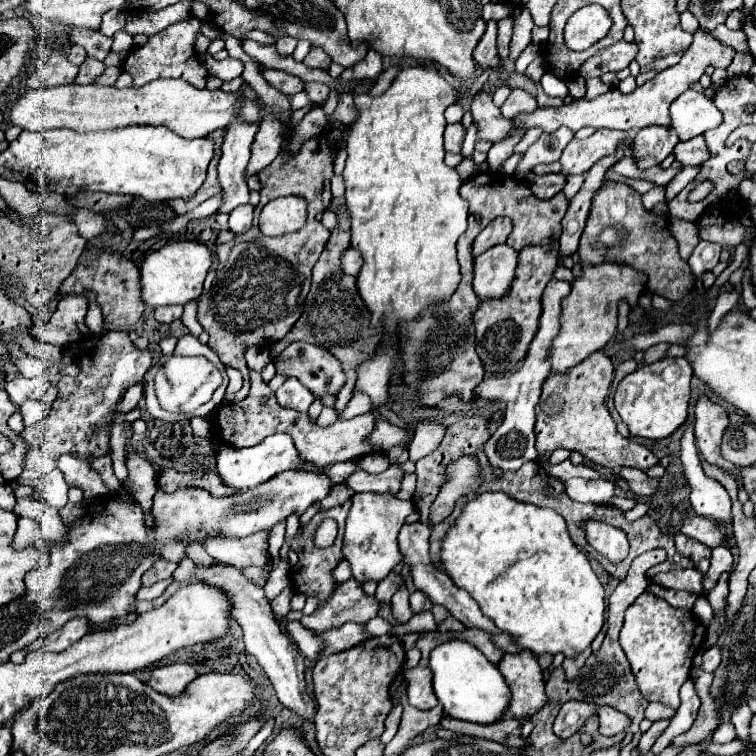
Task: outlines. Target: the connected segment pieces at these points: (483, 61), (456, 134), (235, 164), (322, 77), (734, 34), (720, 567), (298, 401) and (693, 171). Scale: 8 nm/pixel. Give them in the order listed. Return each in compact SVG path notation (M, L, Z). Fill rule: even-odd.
M488 21L484 37L474 51L474 59L482 69L492 67L496 71L498 65L500 65L500 57L498 57L498 51L496 51L496 37L498 37L498 23Z
M460 123L454 125L446 125L444 131L444 149L452 151L452 153L460 153L460 145L464 141L464 129Z
M234 121L224 135L222 143L222 157L218 163L218 181L222 187L222 205L218 213L230 213L240 203L248 203L248 183L244 179L248 161L250 161L250 147L258 125Z
M242 39L242 49L246 55L254 57L258 63L262 63L264 67L272 67L272 69L282 69L290 75L296 75L304 81L320 81L332 89L344 89L348 87L346 81L340 81L340 79L334 79L330 77L330 73L326 69L310 69L306 67L304 63L298 63L294 61L294 57L284 57L276 51L274 43L270 45L262 45L258 41L250 41L250 39Z
M720 25L712 31L712 35L716 35L722 43L734 47L736 51L748 51L748 45L746 45L746 35L742 31L730 31L726 25Z
M720 545L720 547L714 547L714 549L712 549L710 569L708 569L708 573L704 575L704 577L706 577L706 583L704 583L706 593L708 593L710 589L714 589L714 585L718 583L718 579L720 579L720 575L722 575L724 571L732 571L732 565L734 565L734 559L732 559L732 553L730 553L730 549L728 549L726 545Z
M288 377L284 381L284 385L276 391L276 399L278 399L278 405L282 405L282 407L294 409L294 411L308 411L310 403L316 397L306 387L302 387L300 381Z
M682 167L682 171L666 187L666 201L676 197L698 175L698 171L700 171L700 167Z

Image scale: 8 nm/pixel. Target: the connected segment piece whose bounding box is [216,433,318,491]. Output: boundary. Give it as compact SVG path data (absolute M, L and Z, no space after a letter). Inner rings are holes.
M276 433L266 437L262 443L248 447L248 449L236 449L230 445L218 445L218 475L222 479L222 483L226 487L232 487L234 491L244 491L244 489L252 489L268 479L272 479L272 475L278 475L280 471L286 469L310 469L310 471L318 471L316 465L308 465L304 463L298 453L296 447L292 443L292 439L286 433Z

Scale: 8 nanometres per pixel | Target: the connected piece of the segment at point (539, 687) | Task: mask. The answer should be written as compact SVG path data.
M522 649L518 653L504 653L498 669L510 687L508 709L516 719L524 715L530 717L546 703L542 669L532 651Z

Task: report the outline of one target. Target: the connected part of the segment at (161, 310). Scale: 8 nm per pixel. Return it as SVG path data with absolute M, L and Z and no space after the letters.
M172 305L172 307L156 307L154 317L160 323L172 323L174 319L182 317L182 307L176 307L176 305Z

